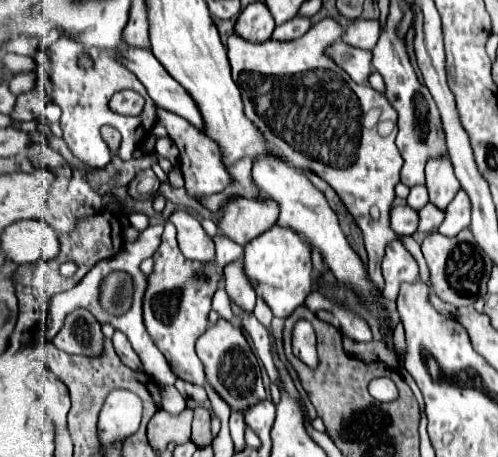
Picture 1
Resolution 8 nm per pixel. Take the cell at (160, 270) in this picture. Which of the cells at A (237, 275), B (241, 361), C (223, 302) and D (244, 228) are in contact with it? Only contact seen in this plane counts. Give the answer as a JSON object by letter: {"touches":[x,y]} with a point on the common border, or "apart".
{"A":{"touches":[224,269]},"B":{"touches":[198,355]},"C":{"touches":[212,296]},"D":{"touches":[230,238]}}

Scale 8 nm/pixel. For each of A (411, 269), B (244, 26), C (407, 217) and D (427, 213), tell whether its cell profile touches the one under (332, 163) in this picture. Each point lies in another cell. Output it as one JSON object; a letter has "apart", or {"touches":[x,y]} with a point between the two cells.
{"A":{"touches":[386,245]},"B":{"touches":[249,40]},"C":{"touches":[390,225]},"D":"apart"}

